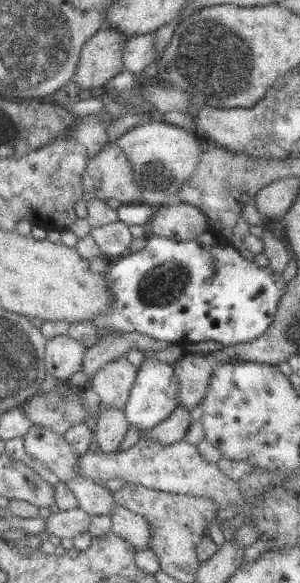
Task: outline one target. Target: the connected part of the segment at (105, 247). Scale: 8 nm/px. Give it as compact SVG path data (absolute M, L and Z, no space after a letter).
M119 220L102 227L90 228L89 235L98 246L100 255L110 261L120 257L130 247L132 240L128 226Z

